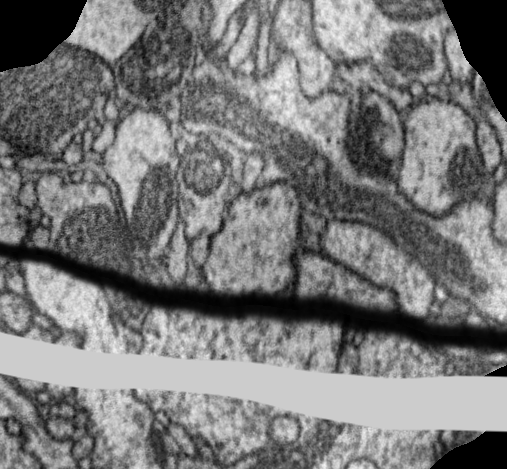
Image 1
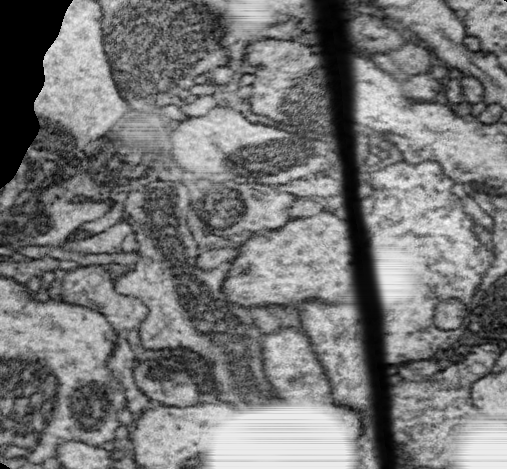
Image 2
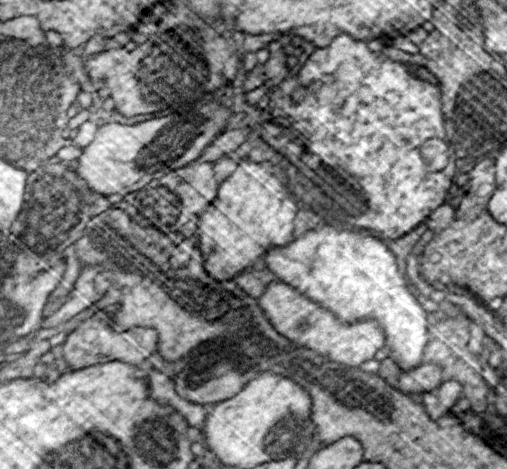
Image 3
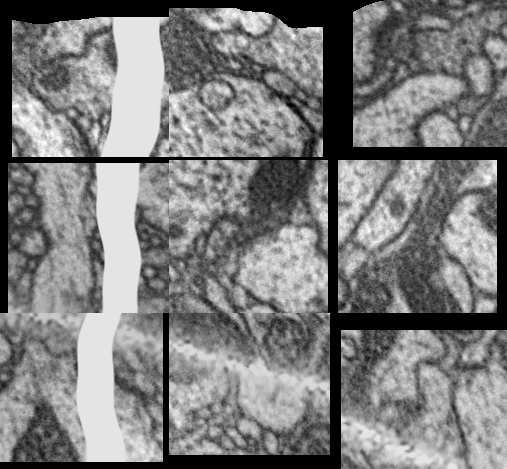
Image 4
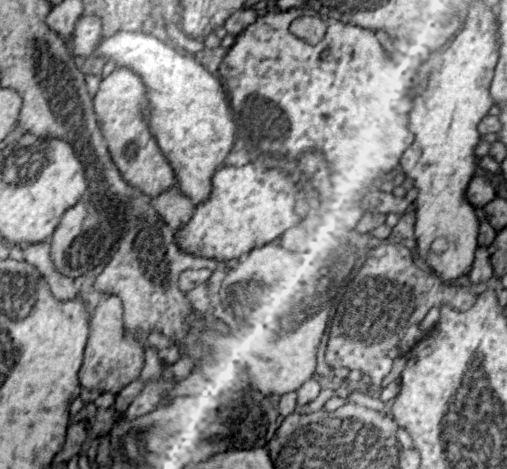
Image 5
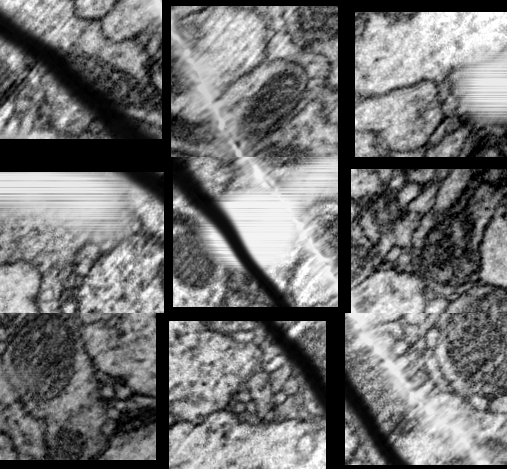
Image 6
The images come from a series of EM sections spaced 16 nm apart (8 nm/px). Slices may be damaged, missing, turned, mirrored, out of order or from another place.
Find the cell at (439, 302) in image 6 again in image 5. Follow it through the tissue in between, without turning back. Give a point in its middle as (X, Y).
(287, 403)

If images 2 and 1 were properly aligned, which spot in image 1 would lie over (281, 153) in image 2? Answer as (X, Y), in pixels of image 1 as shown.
(146, 219)

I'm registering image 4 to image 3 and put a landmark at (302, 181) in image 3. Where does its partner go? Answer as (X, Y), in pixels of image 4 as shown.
(262, 220)

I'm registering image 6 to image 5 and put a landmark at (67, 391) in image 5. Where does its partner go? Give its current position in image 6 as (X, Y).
(439, 67)

